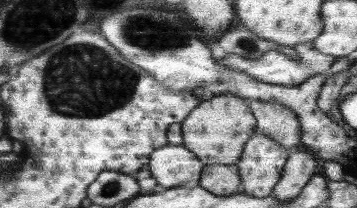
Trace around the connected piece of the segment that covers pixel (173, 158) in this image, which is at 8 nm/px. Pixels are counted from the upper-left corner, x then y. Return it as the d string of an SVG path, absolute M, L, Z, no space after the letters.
M169 144L150 154L151 177L164 189L197 184L206 165L182 144Z

